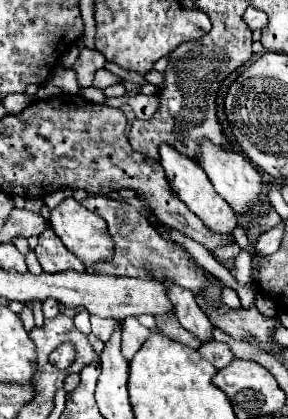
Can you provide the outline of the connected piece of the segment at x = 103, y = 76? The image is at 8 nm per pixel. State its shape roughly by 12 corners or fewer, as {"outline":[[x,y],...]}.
{"outline":[[100,69],[94,77],[94,87],[106,89],[120,79],[114,73]]}

